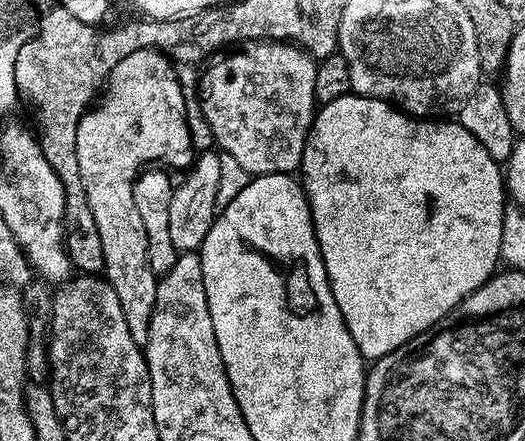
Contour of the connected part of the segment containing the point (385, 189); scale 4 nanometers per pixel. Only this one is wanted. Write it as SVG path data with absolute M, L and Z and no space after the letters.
M349 92L338 96L338 100L330 100L323 103L317 109L316 119L312 121L312 128L308 132L308 139L304 145L304 155L300 161L299 173L304 174L302 177L302 185L304 187L304 194L308 197L310 204L310 212L312 213L312 223L314 224L314 232L316 239L320 245L322 252L322 260L326 268L326 276L332 285L334 292L334 300L338 304L338 308L342 312L342 320L346 320L346 328L350 332L350 336L354 340L354 344L359 348L360 353L364 355L365 359L375 360L386 356L390 352L394 352L402 344L406 344L414 336L418 336L424 330L430 330L433 326L439 324L448 313L456 309L456 305L466 296L470 296L479 286L485 286L489 278L497 273L499 263L502 258L502 251L506 246L506 235L504 233L504 223L506 221L506 209L504 210L504 202L506 203L506 187L504 185L504 171L501 163L495 162L490 156L490 152L486 152L486 148L482 148L482 144L478 144L478 140L474 140L474 136L470 136L470 132L466 132L466 128L462 128L459 121L456 120L417 120L411 114L405 114L402 110L397 110L391 102L384 102L381 98L368 98L365 94L357 94Z

